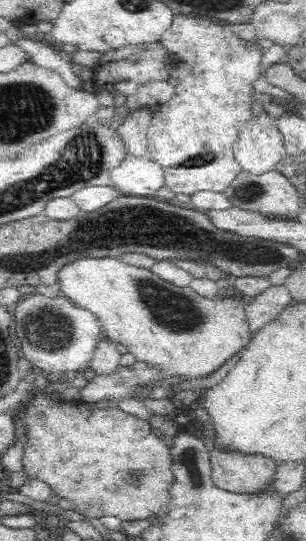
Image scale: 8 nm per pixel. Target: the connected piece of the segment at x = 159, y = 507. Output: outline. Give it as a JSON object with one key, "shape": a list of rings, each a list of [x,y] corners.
{"shape":[[[45,392],[36,393],[36,397],[27,401],[27,406],[24,409],[26,417],[19,419],[19,427],[28,429],[28,442],[24,446],[24,456],[22,456],[23,471],[28,474],[30,478],[42,480],[53,493],[60,499],[70,500],[74,504],[77,512],[88,517],[90,520],[97,522],[98,518],[110,516],[118,517],[122,521],[125,520],[142,520],[148,519],[152,516],[160,516],[166,509],[171,498],[171,487],[176,481],[175,474],[172,473],[172,453],[170,453],[170,442],[163,436],[155,436],[152,434],[152,426],[148,421],[134,416],[134,414],[127,414],[116,405],[111,404],[107,409],[95,408],[92,403],[85,403],[84,401],[64,401],[62,399],[50,399],[49,394]]]}

